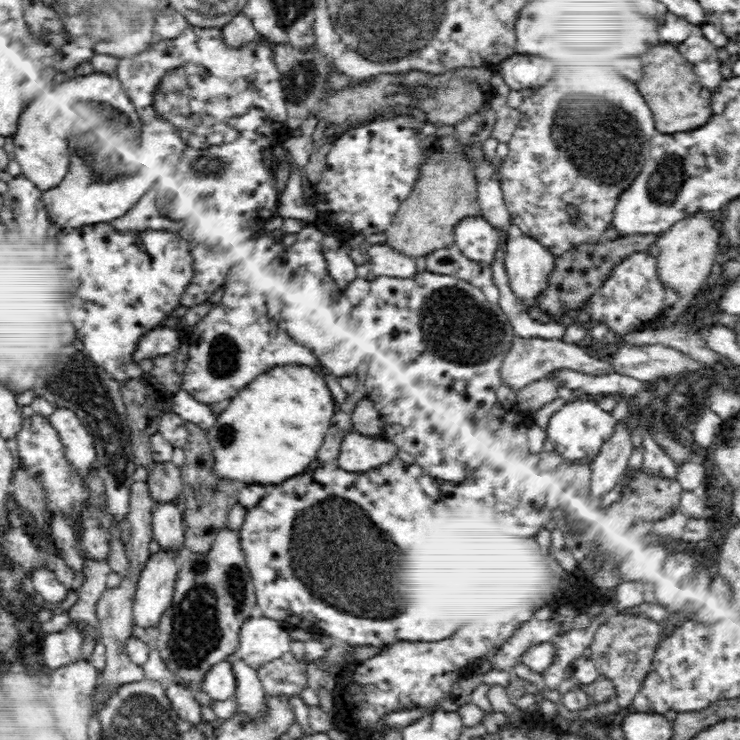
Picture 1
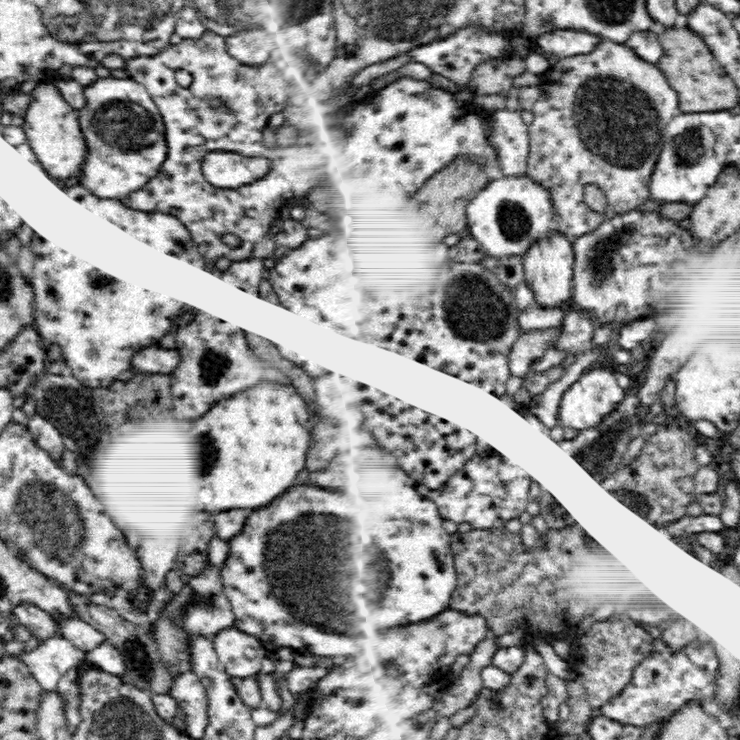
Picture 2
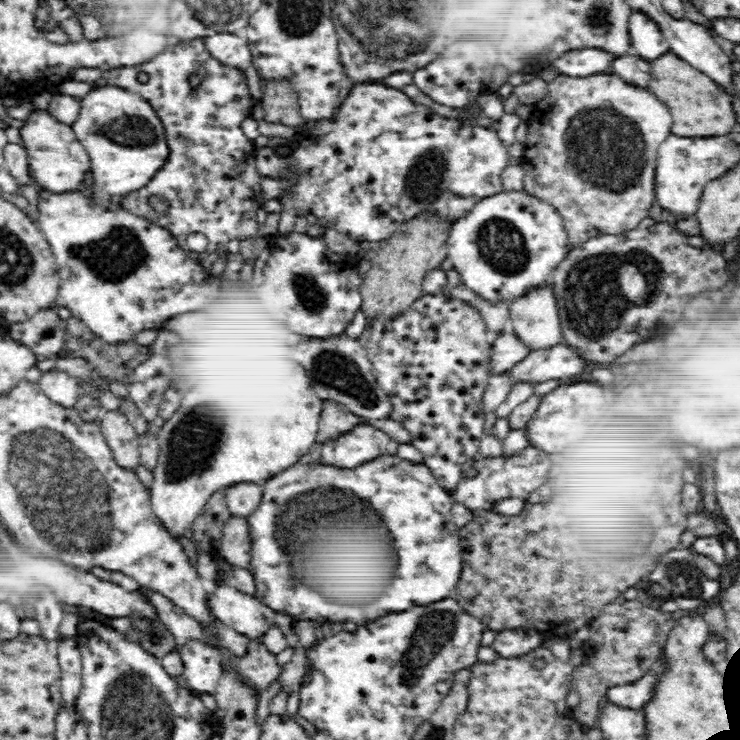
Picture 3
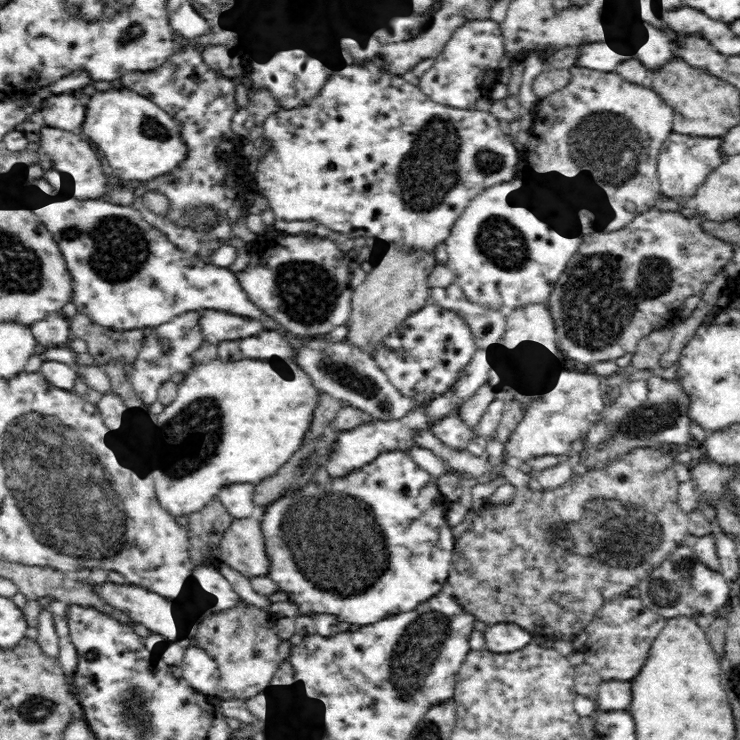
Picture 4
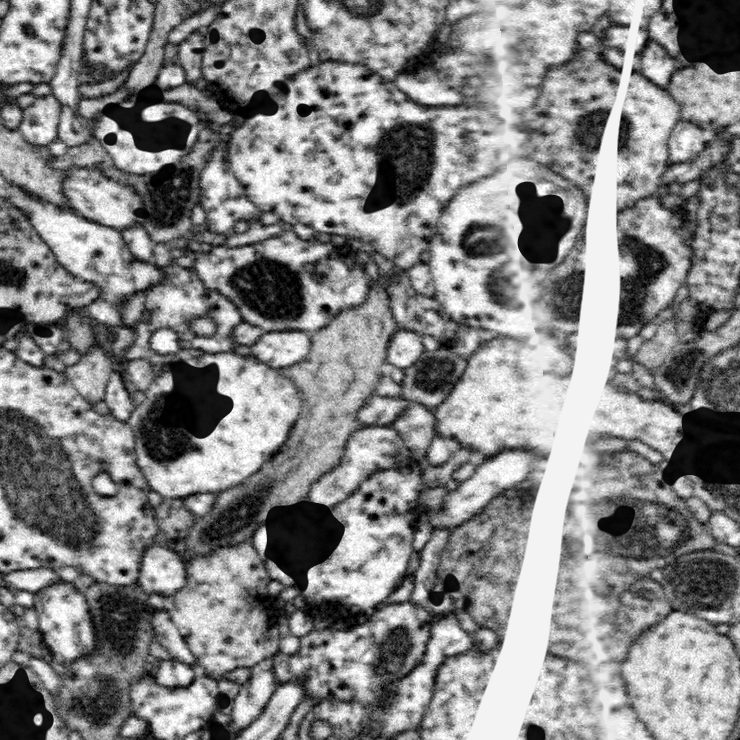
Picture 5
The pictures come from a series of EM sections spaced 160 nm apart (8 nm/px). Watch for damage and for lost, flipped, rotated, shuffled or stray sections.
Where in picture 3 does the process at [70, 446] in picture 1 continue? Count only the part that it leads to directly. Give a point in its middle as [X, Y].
[61, 387]

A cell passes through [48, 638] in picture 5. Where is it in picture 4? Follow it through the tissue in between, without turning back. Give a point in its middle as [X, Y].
[136, 707]

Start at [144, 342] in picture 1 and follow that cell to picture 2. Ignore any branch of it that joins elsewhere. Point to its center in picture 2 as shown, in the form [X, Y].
[154, 359]

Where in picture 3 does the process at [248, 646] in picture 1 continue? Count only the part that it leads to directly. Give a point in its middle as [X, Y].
[247, 616]

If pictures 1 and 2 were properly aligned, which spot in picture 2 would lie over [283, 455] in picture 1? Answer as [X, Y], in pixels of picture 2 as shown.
[263, 475]

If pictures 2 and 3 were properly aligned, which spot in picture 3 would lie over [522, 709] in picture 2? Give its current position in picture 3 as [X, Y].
[534, 699]

